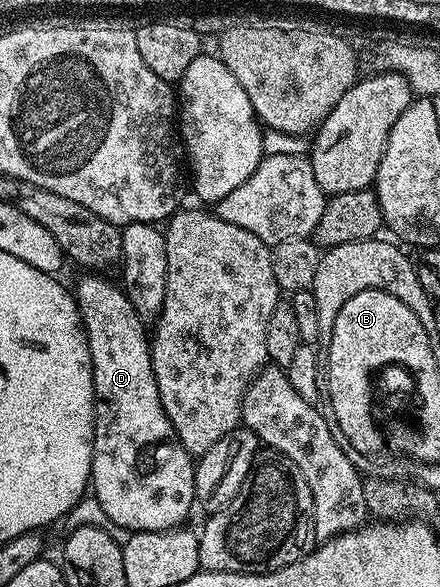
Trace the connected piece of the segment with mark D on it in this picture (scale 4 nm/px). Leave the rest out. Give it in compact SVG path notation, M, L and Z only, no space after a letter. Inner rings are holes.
M85 275L85 278L75 288L77 310L81 312L81 323L85 327L85 335L89 338L91 363L93 364L93 471L91 474L91 493L101 500L101 509L117 525L126 525L126 530L140 531L142 529L171 529L182 524L181 517L189 513L189 501L193 495L193 469L190 454L183 451L181 441L175 436L173 424L165 416L165 408L157 400L157 384L155 375L151 372L151 345L148 340L141 341L143 322L133 311L133 304L128 301L124 292L119 291L116 284L109 285L105 275Z

